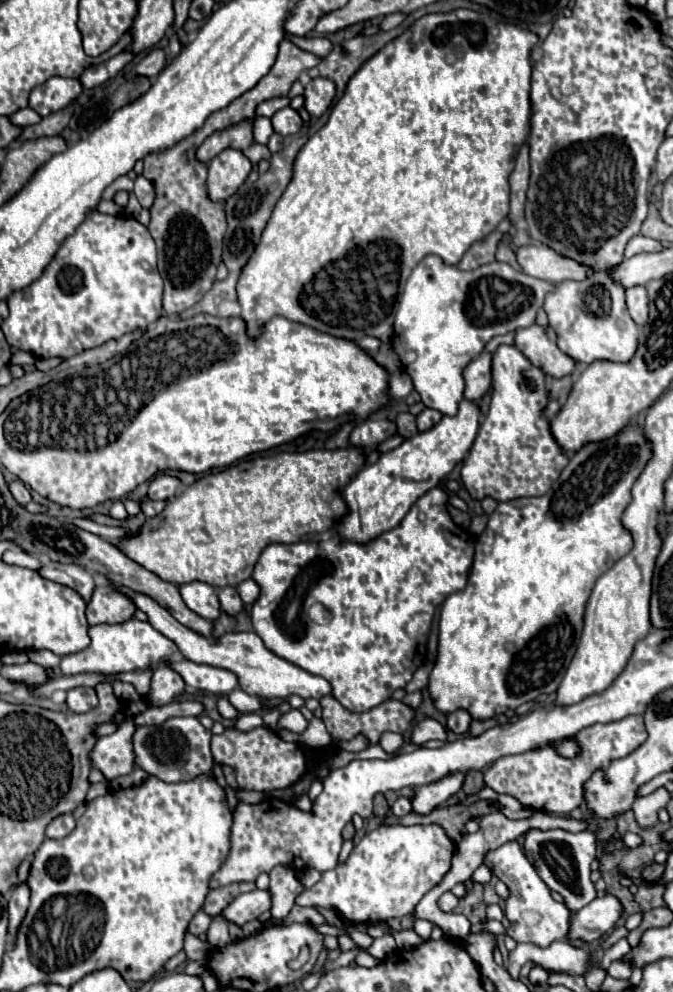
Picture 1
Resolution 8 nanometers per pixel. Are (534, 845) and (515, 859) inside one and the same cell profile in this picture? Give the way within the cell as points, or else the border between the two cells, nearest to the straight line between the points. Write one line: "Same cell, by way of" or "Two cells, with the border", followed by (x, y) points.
Two cells, with the border (521, 841), (522, 850), (524, 850), (527, 859), (535, 868), (535, 871), (537, 871), (539, 877), (552, 891)

